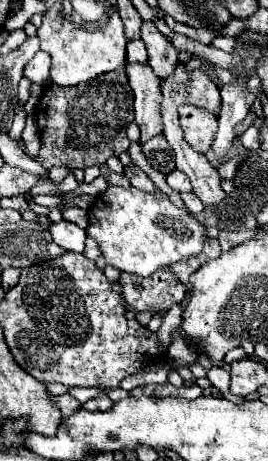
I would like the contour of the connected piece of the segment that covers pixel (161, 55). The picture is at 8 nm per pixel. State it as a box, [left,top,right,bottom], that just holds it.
[141,21,179,79]

